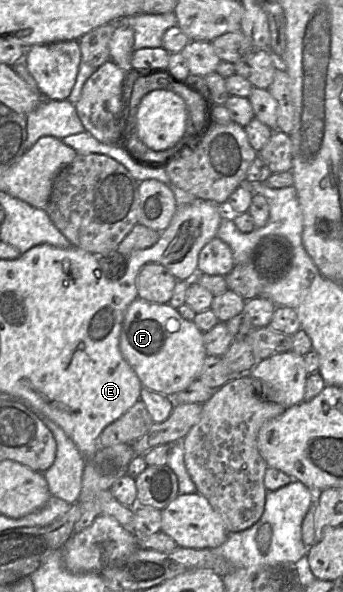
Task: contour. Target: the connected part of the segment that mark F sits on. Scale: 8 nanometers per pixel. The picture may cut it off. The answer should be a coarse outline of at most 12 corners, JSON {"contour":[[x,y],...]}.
{"contour":[[138,297],[119,347],[144,388],[173,396],[198,379],[203,333]]}

